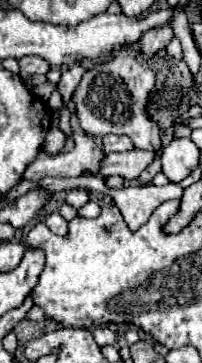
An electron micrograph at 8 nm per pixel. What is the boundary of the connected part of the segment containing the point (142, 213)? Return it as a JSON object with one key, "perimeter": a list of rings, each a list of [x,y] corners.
{"perimeter":[[[168,183],[164,187],[156,185],[136,185],[136,187],[124,187],[124,189],[104,189],[106,195],[110,195],[124,215],[126,225],[136,231],[140,229],[148,217],[154,213],[158,205],[170,199],[180,199],[182,189],[176,183]]]}

